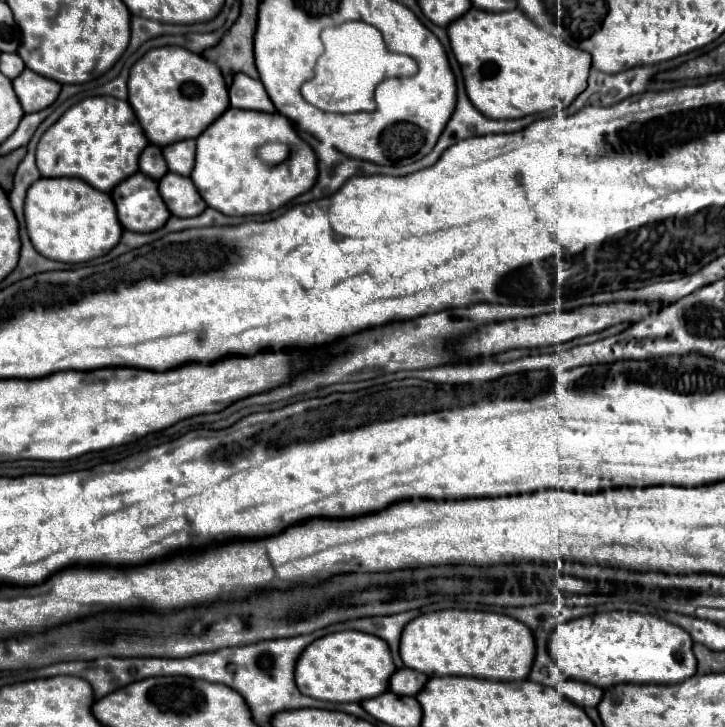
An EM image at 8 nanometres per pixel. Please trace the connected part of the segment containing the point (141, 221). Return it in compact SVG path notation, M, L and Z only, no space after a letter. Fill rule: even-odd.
M132 175L124 179L110 193L118 211L118 221L126 231L152 233L168 221L168 209L160 199L154 179L146 175Z

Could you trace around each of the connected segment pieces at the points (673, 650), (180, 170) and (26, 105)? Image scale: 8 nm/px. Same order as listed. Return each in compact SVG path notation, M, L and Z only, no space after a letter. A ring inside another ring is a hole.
M600 613L562 623L550 635L548 649L564 677L596 683L600 689L618 683L682 683L696 673L698 663L692 653L692 639L682 627L638 613Z
M196 141L172 143L162 149L162 155L168 163L168 171L184 177L188 177L194 167L194 153L196 153Z
M30 69L22 71L14 81L14 91L22 103L24 113L38 113L46 107L50 107L58 93L60 93L60 83L46 79Z

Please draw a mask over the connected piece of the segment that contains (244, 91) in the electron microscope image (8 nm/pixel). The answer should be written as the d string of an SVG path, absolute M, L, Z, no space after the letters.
M238 73L234 77L234 83L230 87L230 105L244 111L258 111L258 113L274 113L274 105L268 99L268 93L264 91L264 85L256 79L250 79L244 73Z

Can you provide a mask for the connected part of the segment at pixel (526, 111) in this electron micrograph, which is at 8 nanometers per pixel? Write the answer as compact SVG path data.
M474 7L448 25L450 47L460 63L466 93L472 99L474 107L490 119L520 119L534 113L544 113L554 107L568 107L586 87L590 71L590 55L576 47L568 47L562 39L540 31L520 9L490 13L476 11Z

